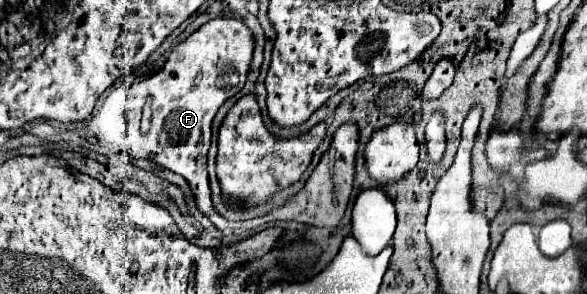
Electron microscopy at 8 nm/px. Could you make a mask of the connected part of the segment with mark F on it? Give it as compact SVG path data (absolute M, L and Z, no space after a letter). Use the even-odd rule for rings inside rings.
M212 19L206 25L202 25L198 31L194 31L184 43L176 45L170 59L166 61L166 65L152 75L146 81L140 81L136 85L132 85L130 95L144 95L144 103L150 101L150 128L149 130L143 129L142 125L145 124L145 107L142 111L141 131L140 133L140 117L138 113L132 113L132 117L128 119L128 135L126 135L126 151L132 157L140 157L140 159L148 159L164 169L170 169L178 175L182 175L196 199L196 205L200 209L202 215L206 215L216 229L226 229L232 227L234 223L222 219L210 201L210 187L208 187L208 173L206 173L206 153L210 149L210 139L212 139L212 119L216 115L216 111L220 109L220 105L230 99L234 93L238 93L246 81L248 75L248 65L252 61L252 33L250 29L238 21L238 19Z

